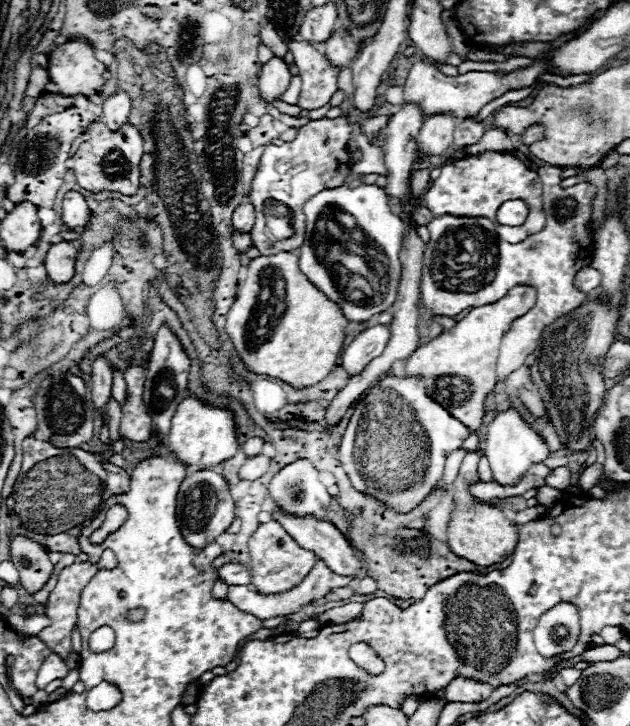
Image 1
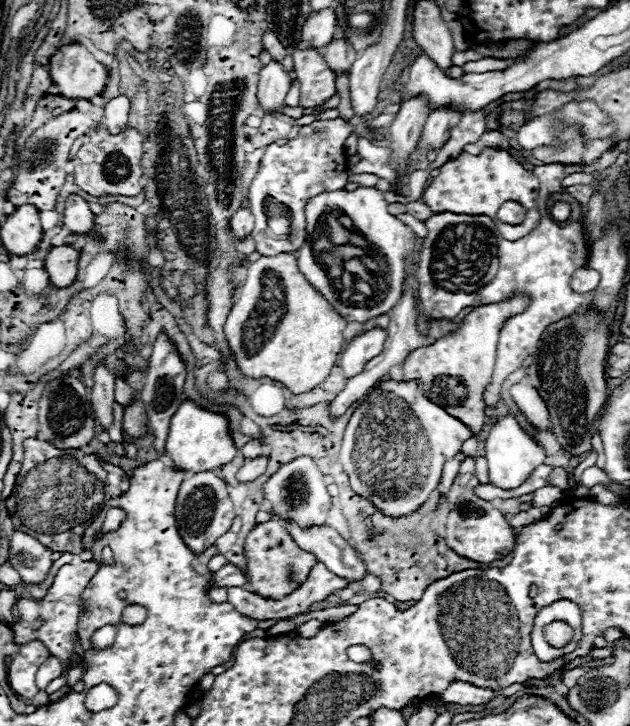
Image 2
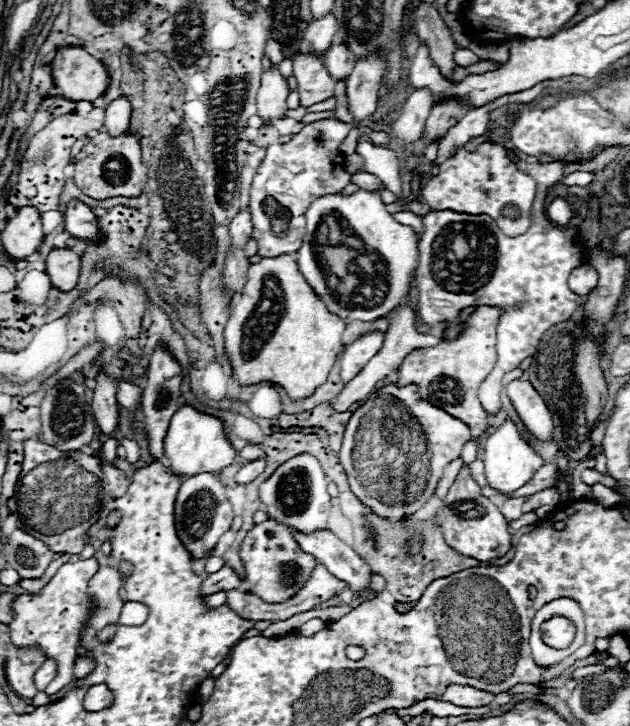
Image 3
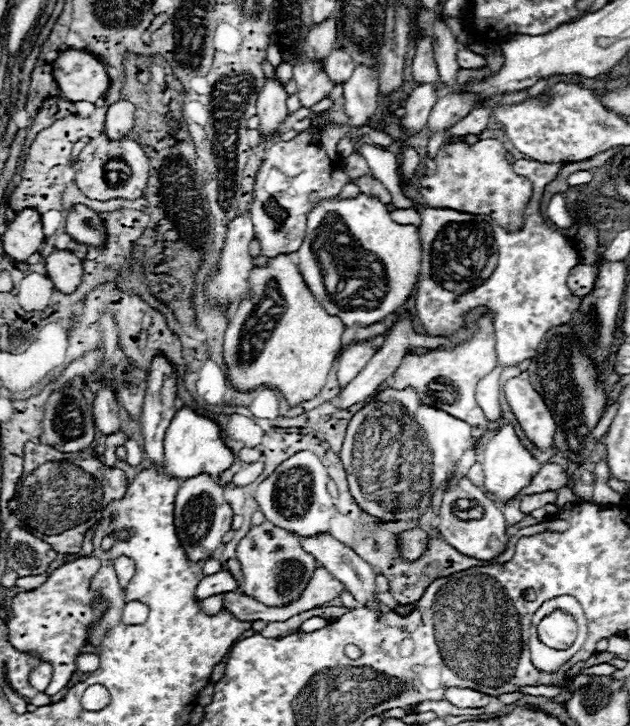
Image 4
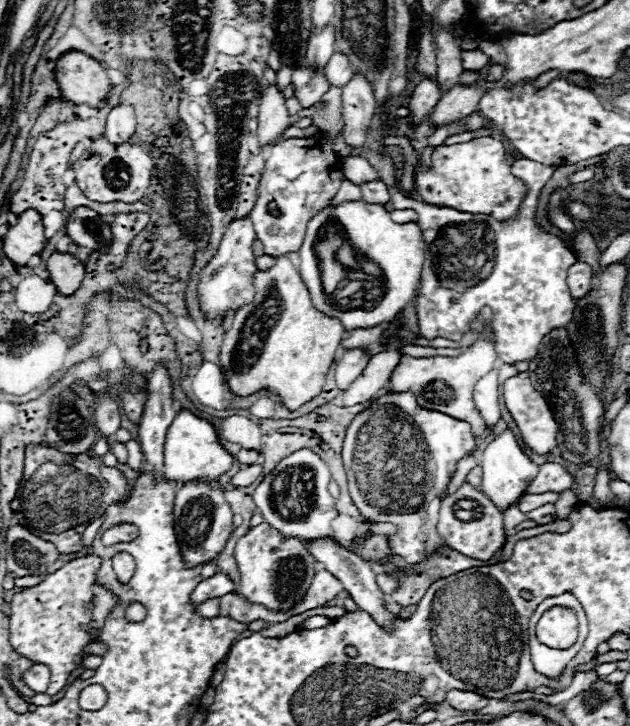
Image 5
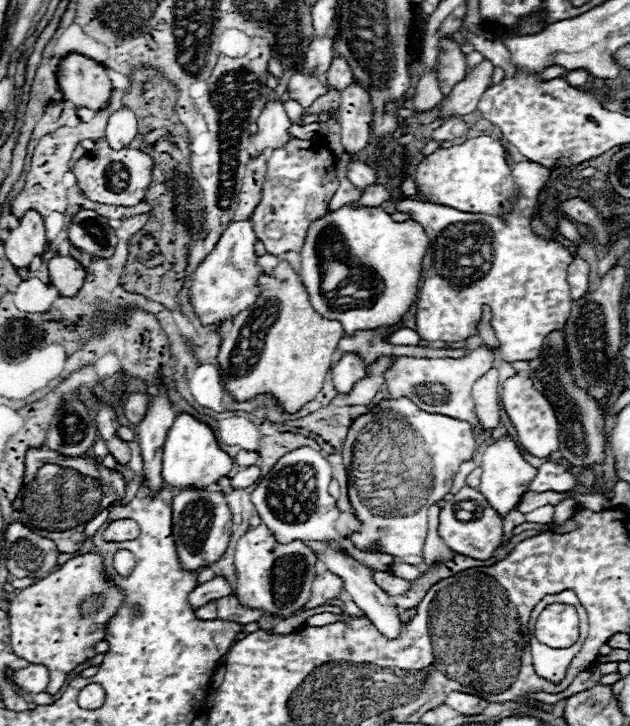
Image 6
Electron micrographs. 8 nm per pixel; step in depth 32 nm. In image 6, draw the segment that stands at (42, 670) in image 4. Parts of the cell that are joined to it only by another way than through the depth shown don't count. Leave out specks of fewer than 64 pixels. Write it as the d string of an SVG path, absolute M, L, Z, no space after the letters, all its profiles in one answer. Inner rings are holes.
M30 664L28 668L20 670L14 674L14 682L32 692L32 694L38 694L38 692L46 692L46 686L48 686L48 678L50 678L50 672L46 666L42 664Z

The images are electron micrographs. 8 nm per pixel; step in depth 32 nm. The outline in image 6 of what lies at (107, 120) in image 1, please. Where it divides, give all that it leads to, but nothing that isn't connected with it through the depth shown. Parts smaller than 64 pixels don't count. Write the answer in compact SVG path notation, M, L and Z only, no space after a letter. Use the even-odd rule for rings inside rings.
M126 106L112 112L106 124L106 140L114 150L128 146L136 136L136 118L134 112Z

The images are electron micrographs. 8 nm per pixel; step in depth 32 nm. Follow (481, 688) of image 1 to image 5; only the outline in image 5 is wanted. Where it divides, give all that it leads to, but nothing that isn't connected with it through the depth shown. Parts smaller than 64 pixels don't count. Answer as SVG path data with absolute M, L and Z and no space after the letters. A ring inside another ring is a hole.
M450 690L450 692L446 692L446 702L456 710L482 710L484 706L488 706L490 700L476 692Z

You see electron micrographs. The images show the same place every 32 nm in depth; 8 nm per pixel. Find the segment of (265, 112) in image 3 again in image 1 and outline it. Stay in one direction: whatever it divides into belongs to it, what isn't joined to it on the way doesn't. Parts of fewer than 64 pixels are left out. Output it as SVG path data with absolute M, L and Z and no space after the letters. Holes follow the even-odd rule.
M274 56L270 62L266 62L262 66L260 72L260 80L258 80L258 88L260 88L260 98L266 102L274 102L274 98L282 98L282 92L288 88L290 84L290 68L284 62L284 58Z

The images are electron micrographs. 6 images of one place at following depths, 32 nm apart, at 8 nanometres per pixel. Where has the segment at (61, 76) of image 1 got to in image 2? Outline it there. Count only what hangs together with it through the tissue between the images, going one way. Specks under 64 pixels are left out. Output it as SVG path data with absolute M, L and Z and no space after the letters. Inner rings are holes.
M78 42L60 46L50 58L50 78L66 98L94 98L100 96L108 76L106 66L98 62L92 52Z

